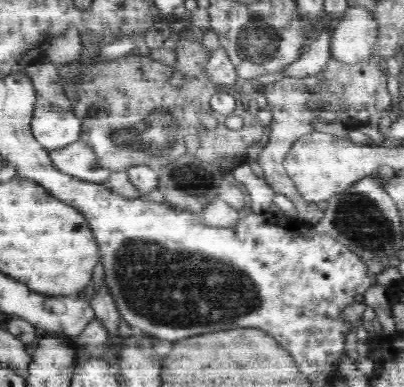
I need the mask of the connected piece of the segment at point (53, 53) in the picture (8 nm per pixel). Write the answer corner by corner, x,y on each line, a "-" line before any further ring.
71,27
51,42
44,58
53,65
71,65
83,52
79,31

